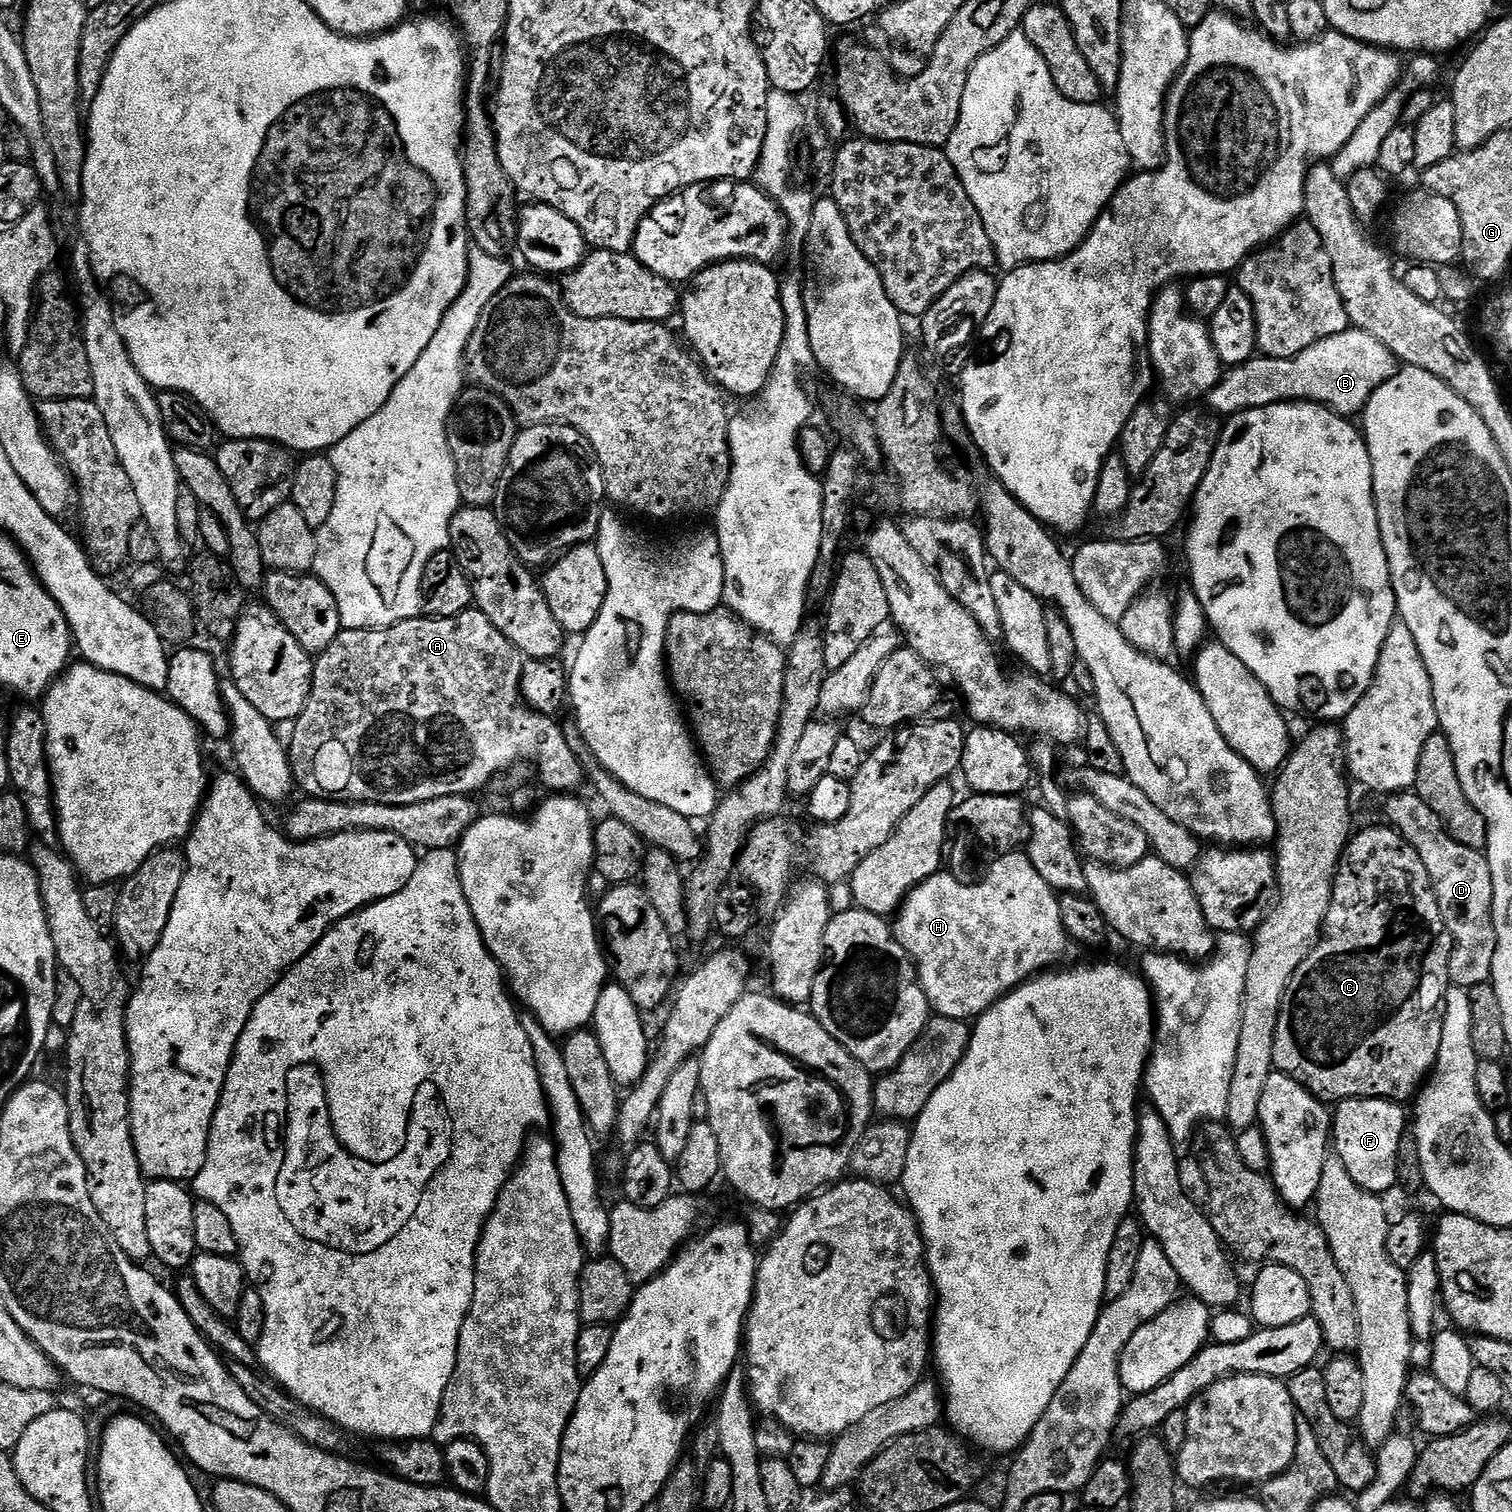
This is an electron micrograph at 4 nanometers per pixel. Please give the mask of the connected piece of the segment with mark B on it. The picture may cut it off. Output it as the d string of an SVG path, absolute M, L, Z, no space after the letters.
M1349 330L1319 340L1310 346L1310 350L1302 350L1302 354L1294 358L1260 356L1239 364L1237 368L1228 368L1208 393L1206 404L1213 413L1224 418L1251 408L1289 402L1323 404L1339 416L1352 418L1355 412L1356 415L1363 413L1376 387L1397 368L1396 357L1378 342L1378 338L1359 330Z

